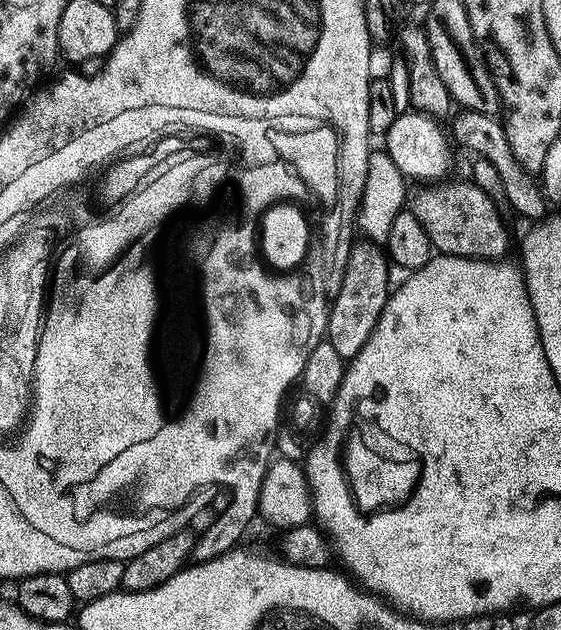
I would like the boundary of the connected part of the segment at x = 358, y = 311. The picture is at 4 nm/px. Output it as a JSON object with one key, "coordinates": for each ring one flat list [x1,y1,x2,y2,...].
{"coordinates":[[367,238,361,241,361,244,353,243,351,250,348,251,348,265,345,267,341,289,328,309,326,343,334,346,334,350,338,350,338,354,346,362,356,356,358,350,362,350,362,346,366,346,390,295,390,287,388,288,390,261,385,249]]}

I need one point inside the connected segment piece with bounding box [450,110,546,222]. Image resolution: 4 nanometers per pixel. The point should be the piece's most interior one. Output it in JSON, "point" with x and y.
{"point":[484,135]}

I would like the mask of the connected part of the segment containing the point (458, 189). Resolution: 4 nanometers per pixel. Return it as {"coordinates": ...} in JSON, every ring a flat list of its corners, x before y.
{"coordinates":[[451,180,425,183,410,196,410,211,414,218,418,218,418,222,422,222,422,230,426,230,433,249,447,257,501,259,508,248,508,228,495,202,478,185,467,184,464,180]]}

